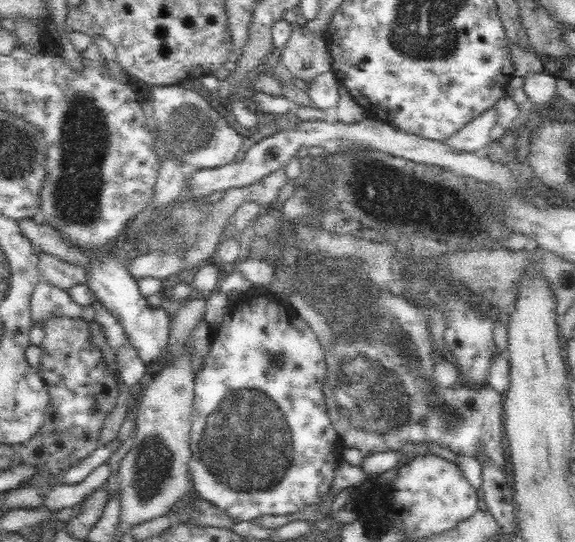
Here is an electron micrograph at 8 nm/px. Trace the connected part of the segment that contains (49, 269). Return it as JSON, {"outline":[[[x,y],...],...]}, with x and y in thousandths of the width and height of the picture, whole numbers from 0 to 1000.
{"outline":[[[64,467],[68,474],[66,496],[73,518],[87,520],[92,528],[118,535],[136,524],[150,524],[151,507],[144,493],[108,483],[92,470]]]}

